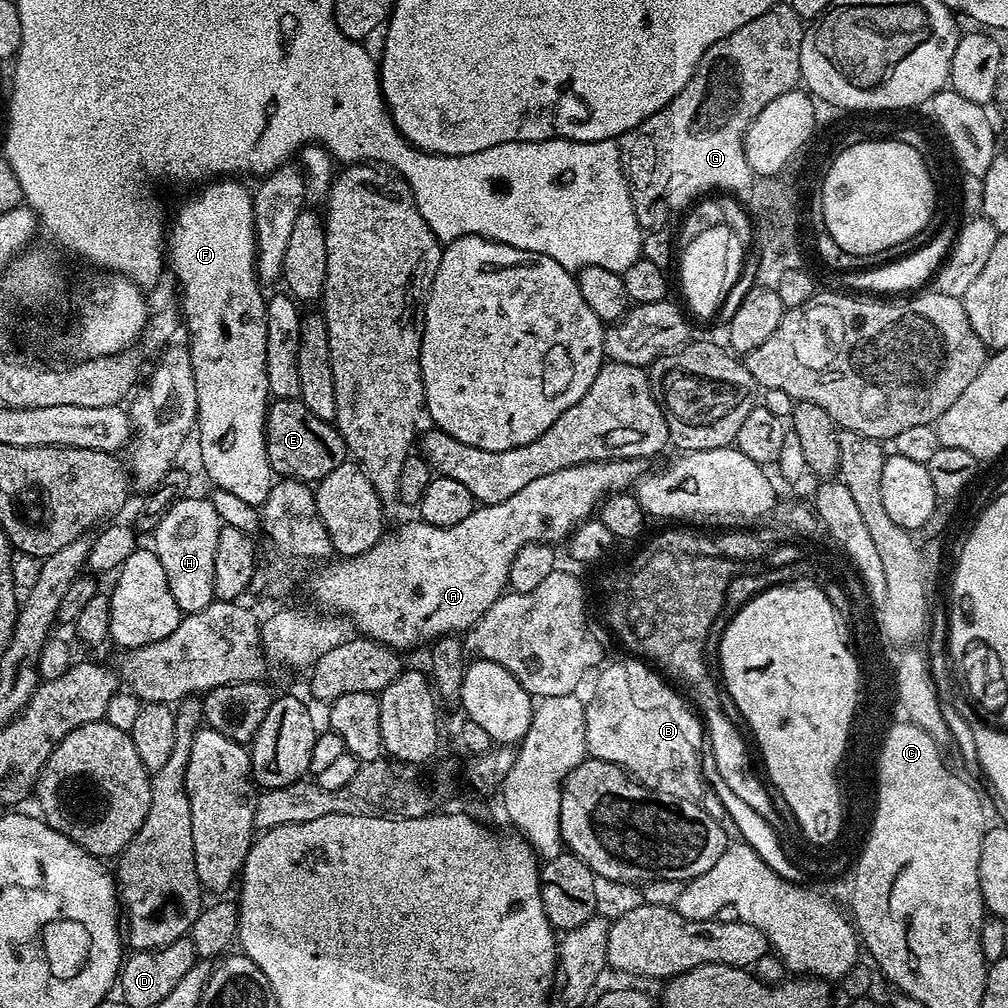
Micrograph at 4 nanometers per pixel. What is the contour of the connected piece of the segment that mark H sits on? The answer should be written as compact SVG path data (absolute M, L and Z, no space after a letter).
M192 496L189 500L187 498L181 498L175 501L157 520L160 521L156 524L156 544L154 543L154 551L158 562L162 562L162 570L166 570L166 582L170 586L170 594L174 594L174 602L178 602L180 611L184 614L197 612L198 610L206 610L206 606L210 606L212 601L216 599L216 595L214 594L214 554L218 550L218 534L222 527L218 510L214 510L211 499L204 498L204 500L199 500L198 497Z

